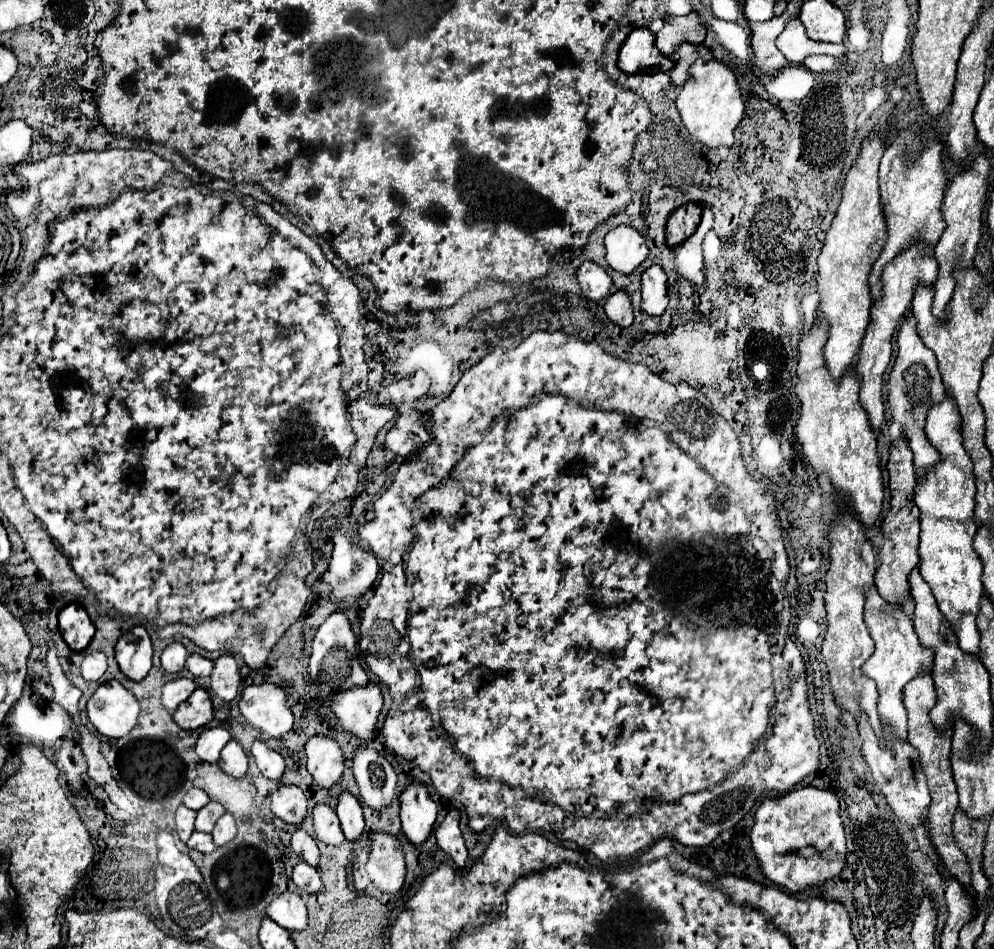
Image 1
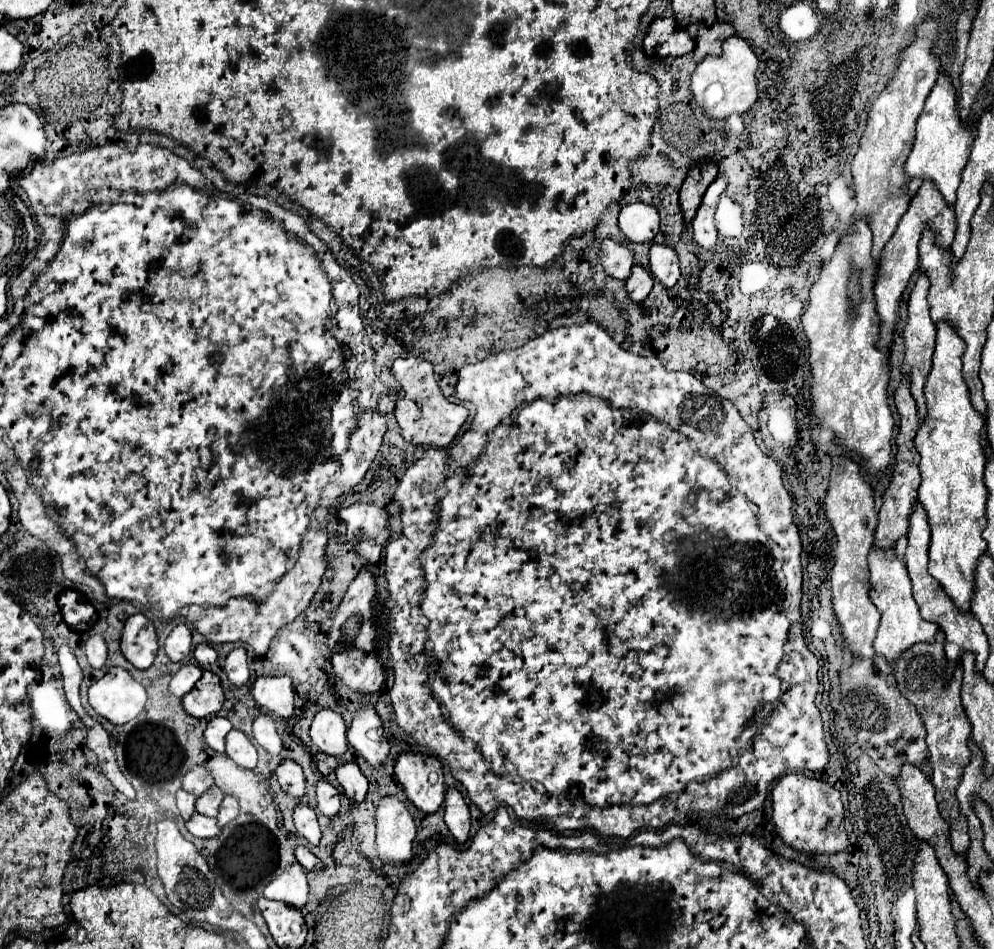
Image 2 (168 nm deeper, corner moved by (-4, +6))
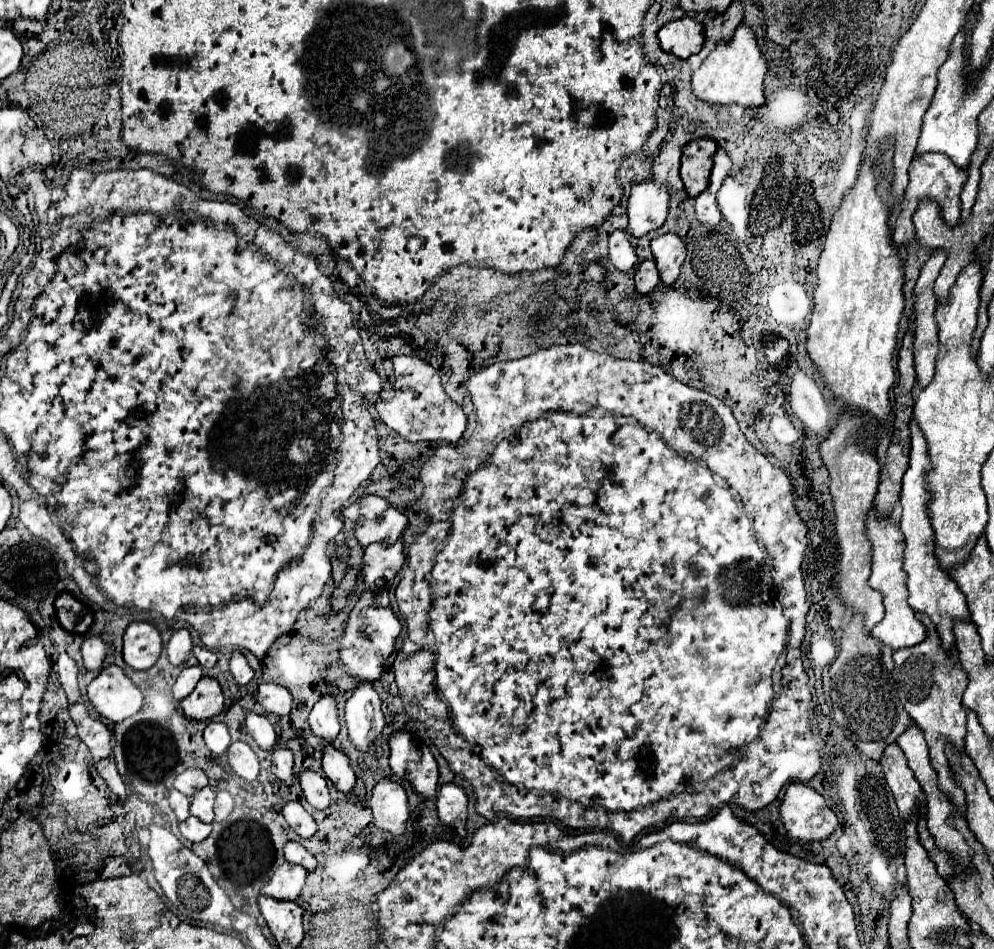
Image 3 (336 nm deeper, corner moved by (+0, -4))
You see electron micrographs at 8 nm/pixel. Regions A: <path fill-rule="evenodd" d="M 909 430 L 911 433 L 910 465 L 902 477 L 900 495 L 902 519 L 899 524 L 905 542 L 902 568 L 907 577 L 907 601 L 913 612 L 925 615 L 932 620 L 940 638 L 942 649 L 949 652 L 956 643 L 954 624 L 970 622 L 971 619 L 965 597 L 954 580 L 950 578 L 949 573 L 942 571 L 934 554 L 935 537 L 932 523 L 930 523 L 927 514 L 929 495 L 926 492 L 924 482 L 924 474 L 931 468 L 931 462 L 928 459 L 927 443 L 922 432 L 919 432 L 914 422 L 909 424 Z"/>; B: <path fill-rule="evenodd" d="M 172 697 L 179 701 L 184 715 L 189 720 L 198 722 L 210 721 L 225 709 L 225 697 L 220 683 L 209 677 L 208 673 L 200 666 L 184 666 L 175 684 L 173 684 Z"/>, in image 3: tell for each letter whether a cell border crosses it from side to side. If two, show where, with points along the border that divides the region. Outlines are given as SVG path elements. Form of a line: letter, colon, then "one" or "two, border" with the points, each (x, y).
A: one
B: two, border (206, 673), (187, 695), (178, 700)

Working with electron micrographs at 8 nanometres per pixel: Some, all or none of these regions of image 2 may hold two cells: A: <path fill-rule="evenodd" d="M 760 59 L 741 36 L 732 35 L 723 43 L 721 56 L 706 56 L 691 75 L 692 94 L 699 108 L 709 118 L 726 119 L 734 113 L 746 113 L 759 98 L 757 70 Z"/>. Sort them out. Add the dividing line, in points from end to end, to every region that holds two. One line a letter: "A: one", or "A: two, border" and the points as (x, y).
A: one

